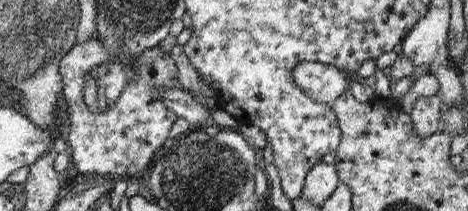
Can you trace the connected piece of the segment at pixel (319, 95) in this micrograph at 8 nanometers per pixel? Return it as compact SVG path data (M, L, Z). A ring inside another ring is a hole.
M314 61L297 64L293 70L293 79L318 103L329 106L350 88L344 69Z

